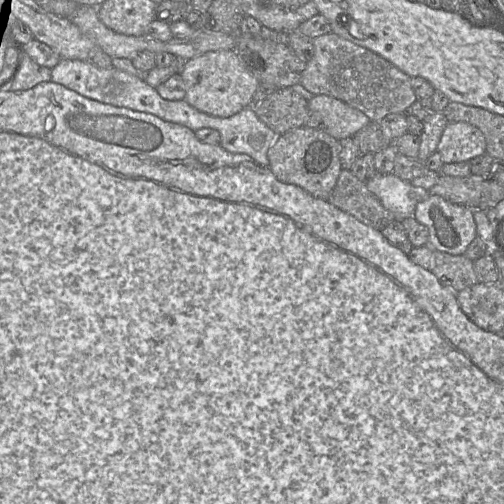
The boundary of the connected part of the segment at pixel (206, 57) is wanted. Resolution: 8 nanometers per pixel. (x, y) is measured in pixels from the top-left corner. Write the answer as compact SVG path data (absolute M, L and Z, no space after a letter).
M233 49L209 51L182 61L180 74L186 86L184 100L206 114L226 118L249 106L259 81L246 69Z

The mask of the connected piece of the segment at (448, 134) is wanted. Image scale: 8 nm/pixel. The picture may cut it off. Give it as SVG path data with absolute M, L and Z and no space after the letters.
M448 122L436 151L440 153L443 163L469 161L486 153L485 137L480 129L470 123Z

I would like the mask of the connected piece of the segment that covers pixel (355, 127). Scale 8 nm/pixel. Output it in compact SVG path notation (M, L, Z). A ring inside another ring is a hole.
M314 95L308 100L308 109L321 117L324 131L337 140L352 137L371 121L358 109L328 95Z

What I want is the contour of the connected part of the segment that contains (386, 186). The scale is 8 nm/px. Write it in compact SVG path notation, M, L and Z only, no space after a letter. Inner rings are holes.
M375 173L365 185L379 199L383 207L393 214L395 220L414 217L420 195L427 194L418 191L409 181L402 180L393 173Z

